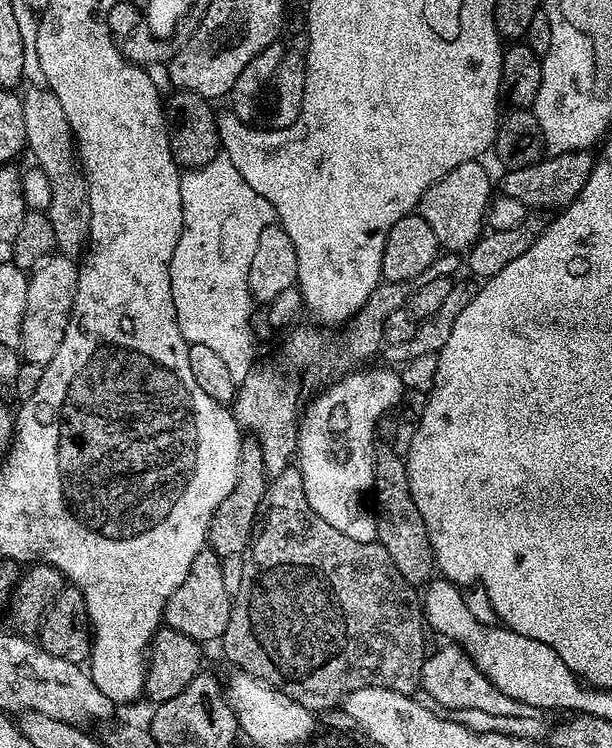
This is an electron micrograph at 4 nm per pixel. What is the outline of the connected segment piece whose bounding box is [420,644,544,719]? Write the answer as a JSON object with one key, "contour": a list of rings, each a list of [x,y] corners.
{"contour":[[[444,644],[425,659],[422,674],[420,675],[421,689],[425,691],[443,711],[458,713],[464,710],[481,710],[495,716],[520,717],[520,718],[543,718],[543,709],[529,706],[517,699],[509,698],[498,690],[489,679],[483,675],[473,660],[469,658],[459,645]]]}

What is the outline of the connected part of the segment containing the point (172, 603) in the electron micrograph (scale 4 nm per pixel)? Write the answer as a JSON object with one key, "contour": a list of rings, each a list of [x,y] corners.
{"contour":[[[207,546],[196,555],[182,586],[178,586],[166,602],[163,623],[167,627],[199,642],[219,641],[223,637],[234,603],[233,593],[226,590],[222,579],[223,565],[221,556]]]}

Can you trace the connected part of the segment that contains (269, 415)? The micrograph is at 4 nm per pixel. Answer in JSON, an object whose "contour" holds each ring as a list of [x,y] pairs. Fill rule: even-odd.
{"contour":[[[314,322],[293,325],[284,335],[285,342],[278,348],[276,362],[261,359],[253,363],[250,372],[240,385],[231,404],[232,415],[240,428],[261,443],[263,462],[269,477],[282,474],[291,467],[297,455],[299,440],[300,392],[302,376],[313,360],[324,361],[330,354],[327,332]],[[250,431],[250,432],[248,432]]]}

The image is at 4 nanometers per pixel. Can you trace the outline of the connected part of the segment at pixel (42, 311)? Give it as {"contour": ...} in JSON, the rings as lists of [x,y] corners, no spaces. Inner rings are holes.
{"contour":[[[53,254],[31,269],[18,349],[23,363],[43,366],[50,362],[50,358],[54,358],[54,354],[58,354],[58,346],[62,346],[62,338],[66,334],[66,326],[74,306],[77,271],[77,261],[63,254]]]}

